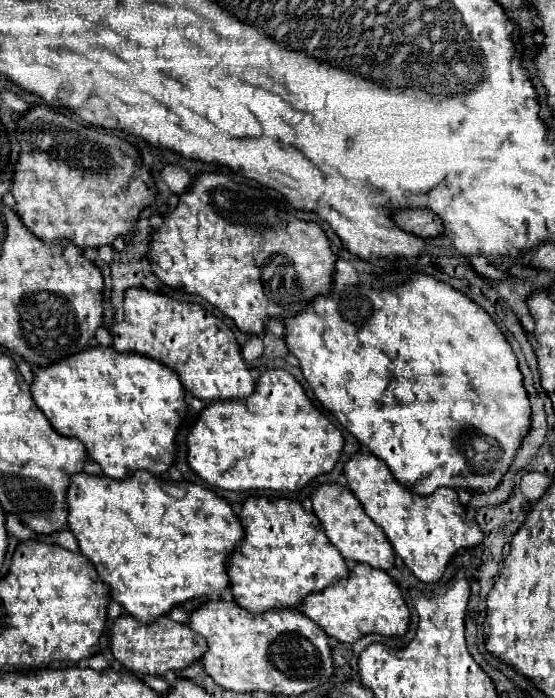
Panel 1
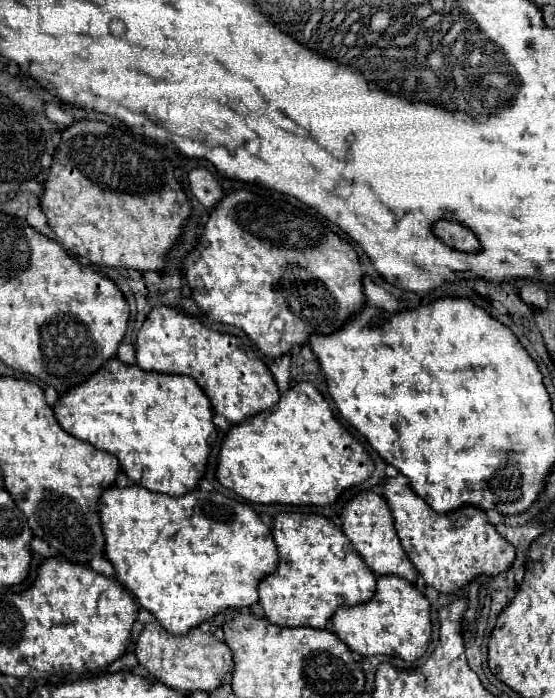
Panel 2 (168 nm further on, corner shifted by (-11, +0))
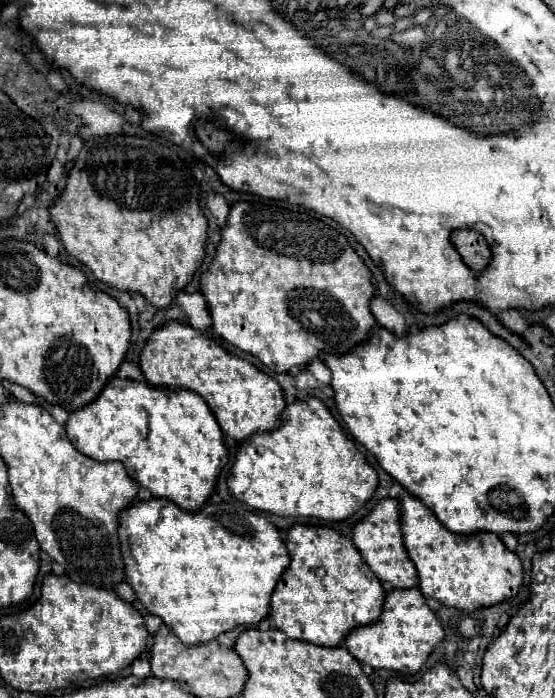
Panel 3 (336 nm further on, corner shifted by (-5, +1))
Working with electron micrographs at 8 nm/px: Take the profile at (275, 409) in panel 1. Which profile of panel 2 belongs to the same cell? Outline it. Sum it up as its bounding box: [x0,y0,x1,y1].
[217,381,373,505]

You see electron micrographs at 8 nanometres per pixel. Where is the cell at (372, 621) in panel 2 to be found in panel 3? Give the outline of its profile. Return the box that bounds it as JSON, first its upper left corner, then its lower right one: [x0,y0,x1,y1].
[345,588,445,674]

